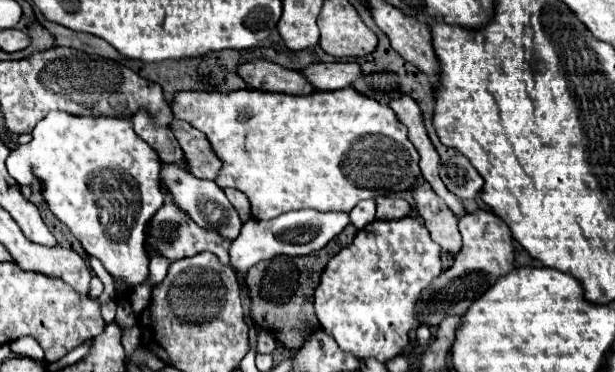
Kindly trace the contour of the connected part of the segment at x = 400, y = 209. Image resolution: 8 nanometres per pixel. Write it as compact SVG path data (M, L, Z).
M382 197L376 201L376 219L404 219L412 213L412 205L406 199L392 199L392 197Z

